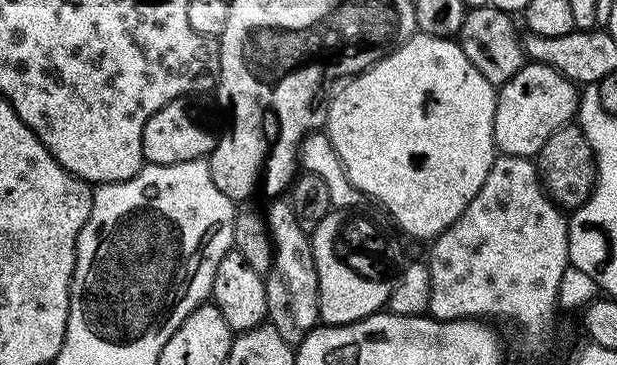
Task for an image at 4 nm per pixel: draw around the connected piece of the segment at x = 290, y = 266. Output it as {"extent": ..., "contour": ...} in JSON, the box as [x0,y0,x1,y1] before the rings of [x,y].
{"extent":[265,200,321,348],"contour":[[[275,200],[270,205],[271,207],[266,207],[265,217],[275,255],[271,261],[271,269],[265,275],[267,284],[266,321],[273,328],[277,328],[281,340],[285,340],[292,348],[295,348],[321,322],[317,264],[313,260],[313,248],[308,231],[301,228],[290,201]]]}

